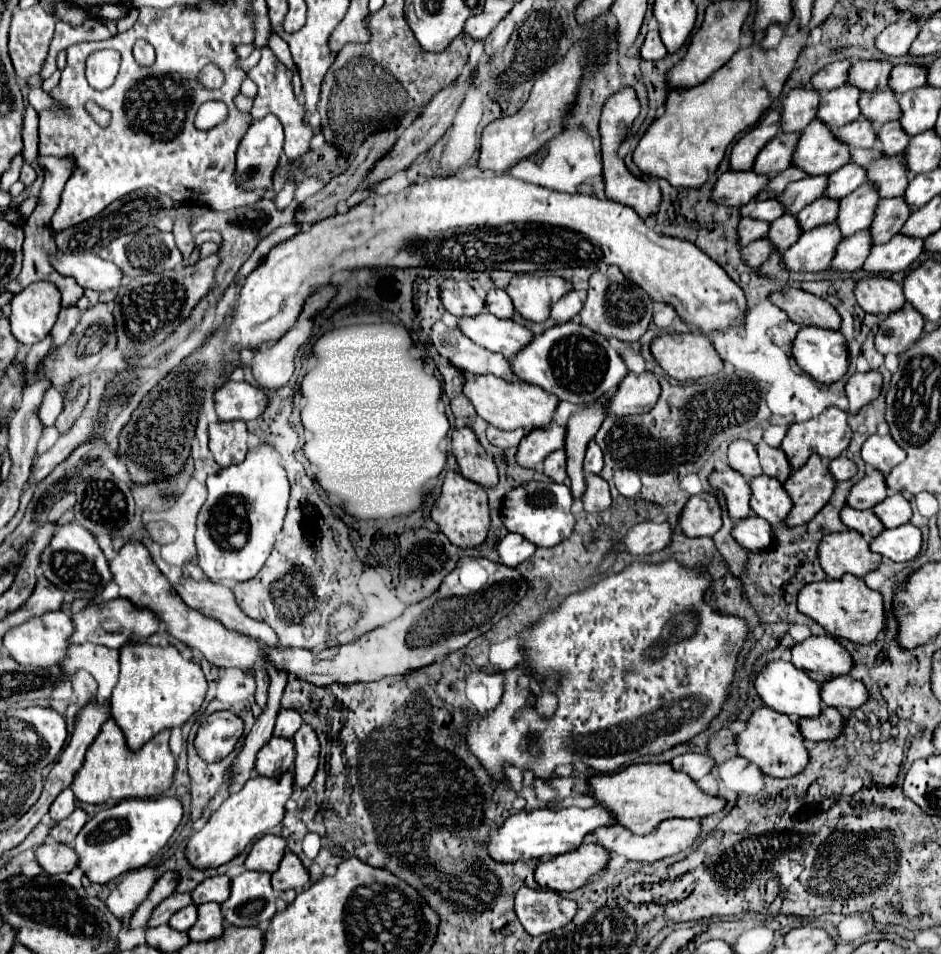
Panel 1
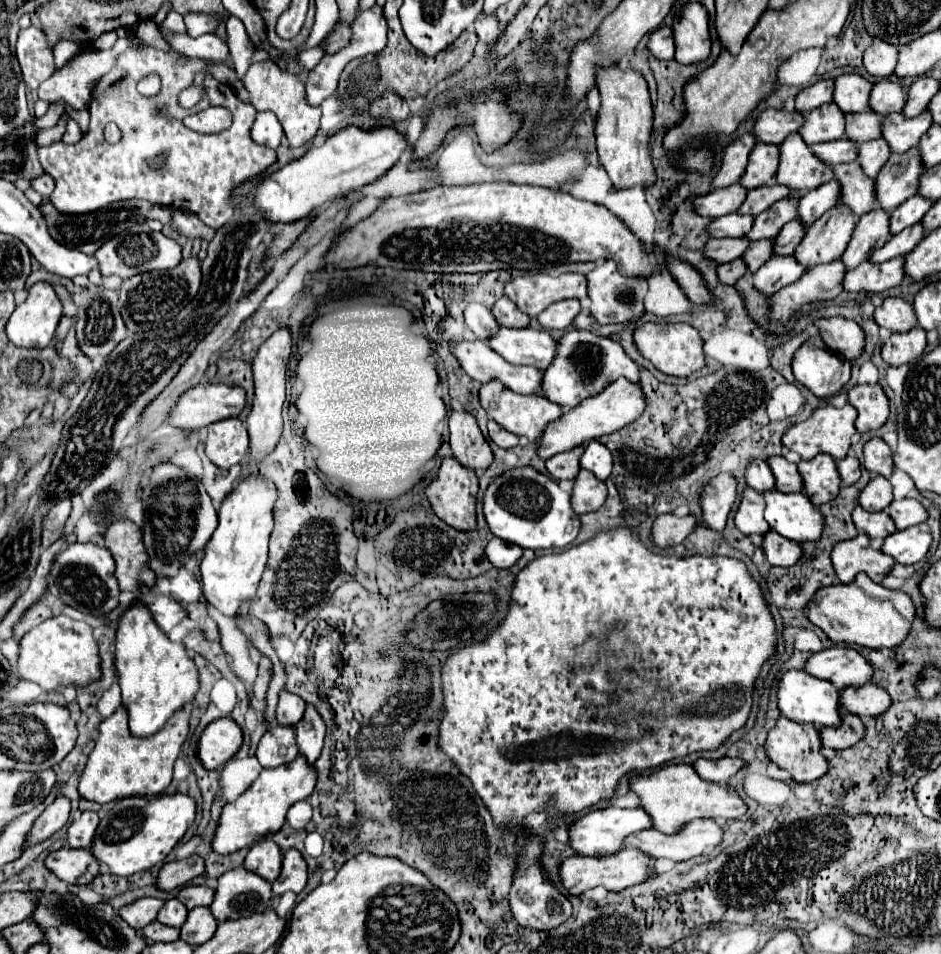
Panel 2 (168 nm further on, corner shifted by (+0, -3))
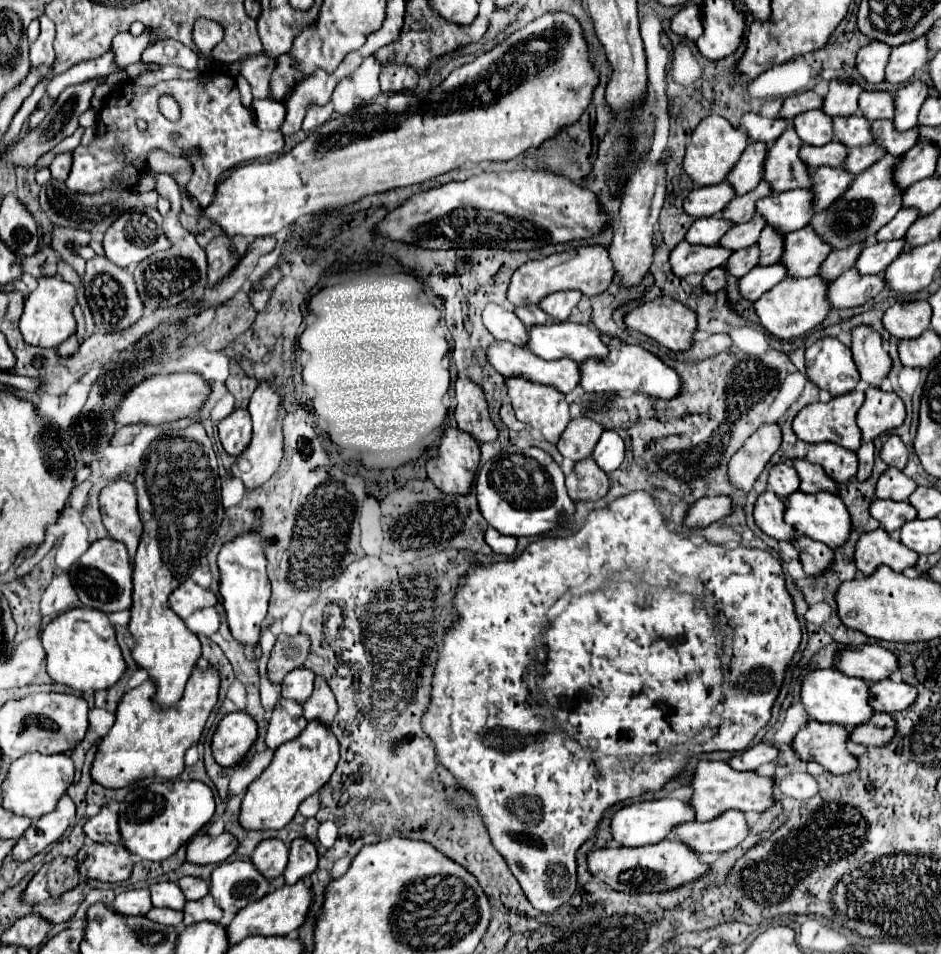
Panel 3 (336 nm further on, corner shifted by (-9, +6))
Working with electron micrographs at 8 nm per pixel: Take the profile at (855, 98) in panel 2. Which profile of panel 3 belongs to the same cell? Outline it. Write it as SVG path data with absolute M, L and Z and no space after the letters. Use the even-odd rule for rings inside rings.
M832 80L830 90L824 96L822 110L828 116L852 116L858 110L858 94L862 86L850 80Z

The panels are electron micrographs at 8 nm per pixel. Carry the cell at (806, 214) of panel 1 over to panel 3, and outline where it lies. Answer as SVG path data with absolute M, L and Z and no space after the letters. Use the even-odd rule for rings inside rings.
M766 226L760 234L760 264L776 264L782 254L784 254L784 234L778 234L778 230L774 230L772 226Z

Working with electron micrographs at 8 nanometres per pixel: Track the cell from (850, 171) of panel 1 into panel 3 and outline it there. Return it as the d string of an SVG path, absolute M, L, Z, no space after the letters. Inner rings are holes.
M806 188L772 194L758 202L758 212L778 232L786 234L792 230L800 230L814 216L814 192Z

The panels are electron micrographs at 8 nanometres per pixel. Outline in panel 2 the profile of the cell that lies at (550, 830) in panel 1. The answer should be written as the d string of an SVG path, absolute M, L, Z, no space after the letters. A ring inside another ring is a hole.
M607 807L587 813L583 819L575 821L569 827L569 843L577 853L591 855L591 857L603 857L613 855L613 851L621 851L625 847L625 839L633 833L651 829L651 817L643 809L619 809L619 807Z

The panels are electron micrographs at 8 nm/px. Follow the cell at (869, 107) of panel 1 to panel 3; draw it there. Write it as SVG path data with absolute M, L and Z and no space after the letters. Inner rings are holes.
M854 114L850 118L834 118L834 136L848 148L874 144L874 138L870 138L870 122L866 122L862 114Z

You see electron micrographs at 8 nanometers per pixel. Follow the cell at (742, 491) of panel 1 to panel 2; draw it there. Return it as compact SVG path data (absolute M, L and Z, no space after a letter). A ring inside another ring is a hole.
M751 487L745 489L739 511L735 515L735 525L745 535L765 535L769 531L769 525L763 517L765 511L765 499Z

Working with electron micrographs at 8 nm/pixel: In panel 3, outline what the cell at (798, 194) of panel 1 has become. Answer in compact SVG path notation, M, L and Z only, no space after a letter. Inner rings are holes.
M756 214L750 222L736 224L732 230L728 230L726 236L718 244L724 248L730 248L730 250L748 248L758 242L758 234L762 232L764 226L766 226L766 218L762 218L762 214Z

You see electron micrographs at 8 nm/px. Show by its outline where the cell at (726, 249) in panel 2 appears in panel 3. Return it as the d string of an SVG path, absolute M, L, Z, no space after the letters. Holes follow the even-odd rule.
M680 242L672 254L670 264L672 272L680 278L690 274L706 274L716 266L724 266L726 258L730 258L732 250L724 246L690 246L690 242Z

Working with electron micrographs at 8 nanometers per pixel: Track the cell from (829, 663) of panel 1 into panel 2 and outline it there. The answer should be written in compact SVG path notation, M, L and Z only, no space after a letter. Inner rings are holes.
M837 645L815 653L805 667L813 677L831 681L837 689L861 687L871 681L873 665L853 647Z

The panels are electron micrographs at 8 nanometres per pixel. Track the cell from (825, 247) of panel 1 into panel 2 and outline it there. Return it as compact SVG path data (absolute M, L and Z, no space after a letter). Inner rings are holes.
M771 257L767 263L761 265L759 271L753 273L753 287L763 295L773 295L781 287L795 283L803 275L803 267L793 259L777 259Z

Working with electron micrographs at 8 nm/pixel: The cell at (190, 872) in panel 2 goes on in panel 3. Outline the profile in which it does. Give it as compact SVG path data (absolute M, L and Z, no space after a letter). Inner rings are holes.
M228 832L210 838L206 834L198 834L188 842L186 848L186 862L206 866L206 864L222 864L234 854L234 848L238 846L236 838Z

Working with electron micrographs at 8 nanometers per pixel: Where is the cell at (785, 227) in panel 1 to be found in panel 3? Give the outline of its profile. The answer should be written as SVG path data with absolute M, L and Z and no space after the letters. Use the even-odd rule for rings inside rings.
M758 244L748 246L746 250L736 250L728 262L726 262L726 270L730 276L742 278L744 274L748 274L754 266L758 266Z

